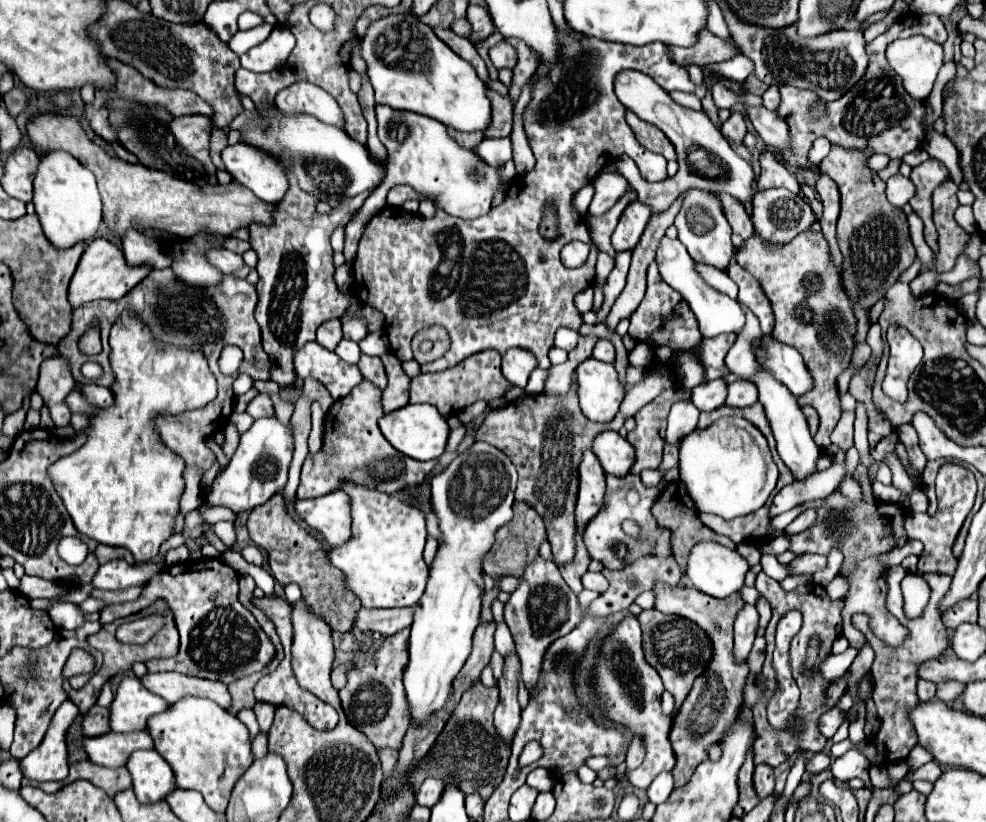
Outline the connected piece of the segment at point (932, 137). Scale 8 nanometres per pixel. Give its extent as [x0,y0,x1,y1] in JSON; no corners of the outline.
[923,130,963,184]

